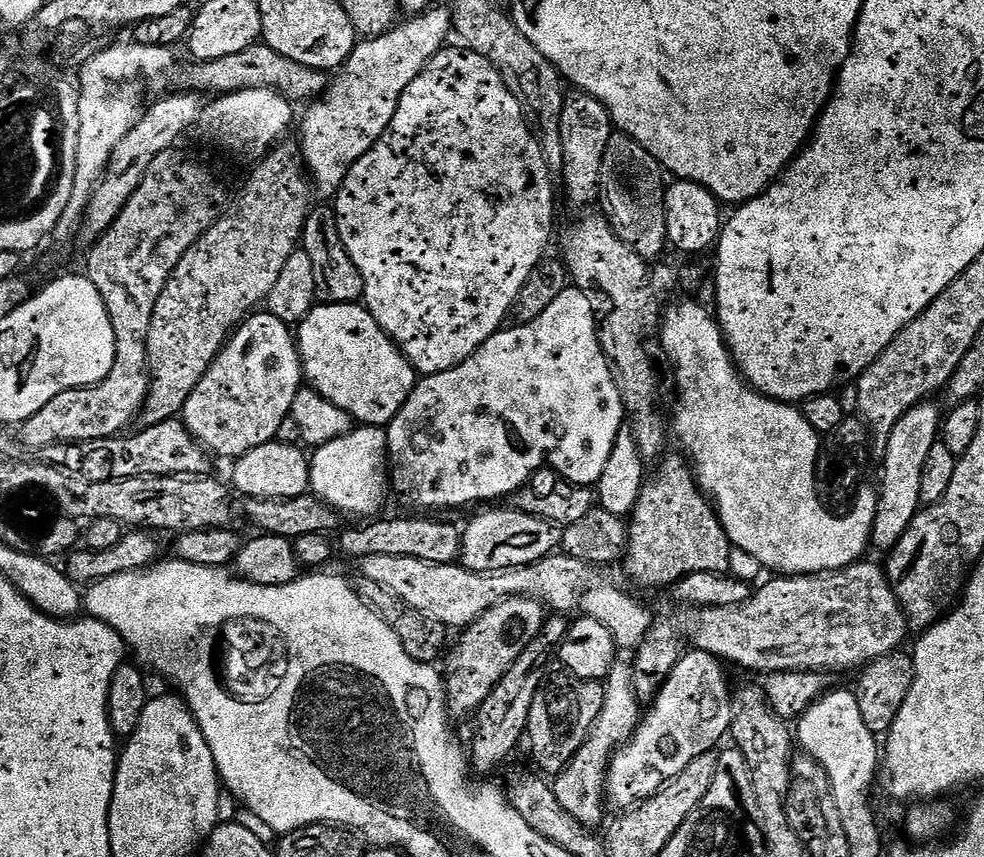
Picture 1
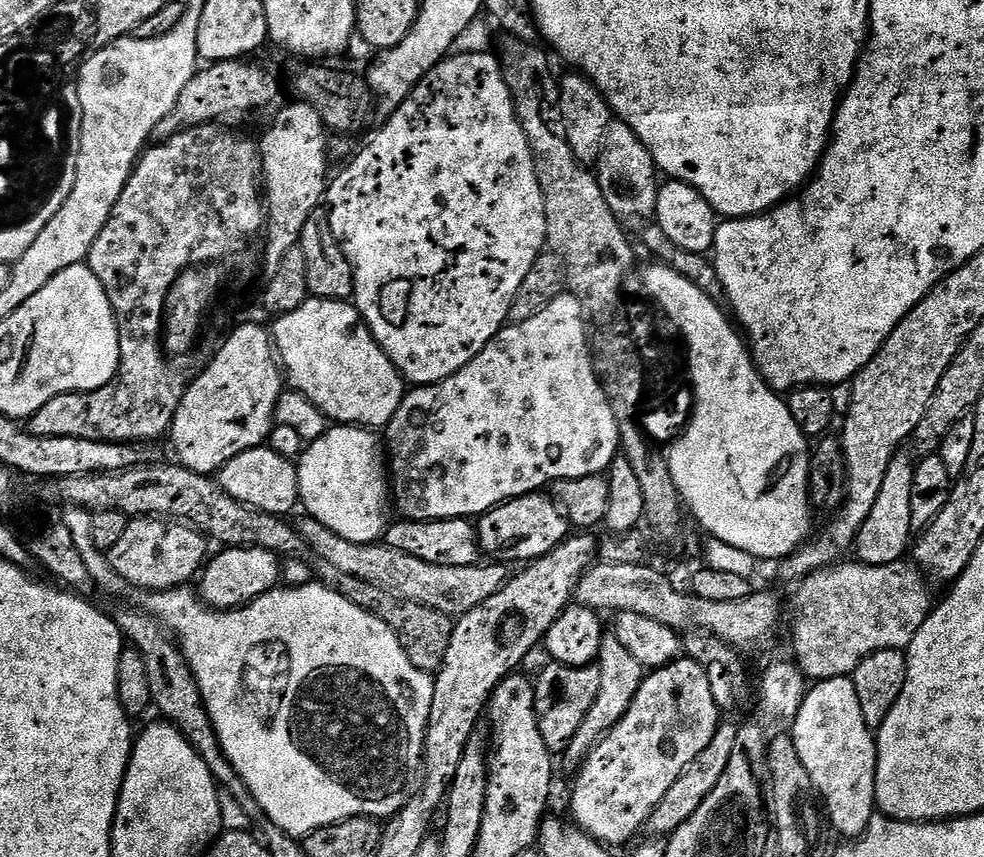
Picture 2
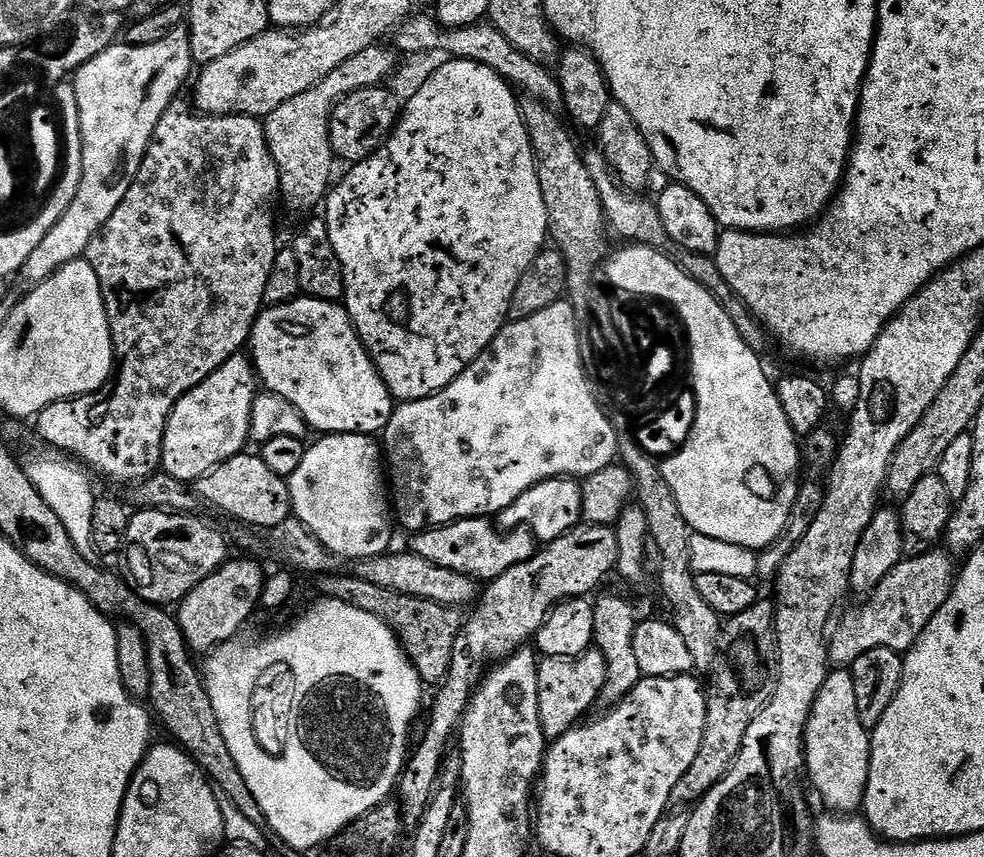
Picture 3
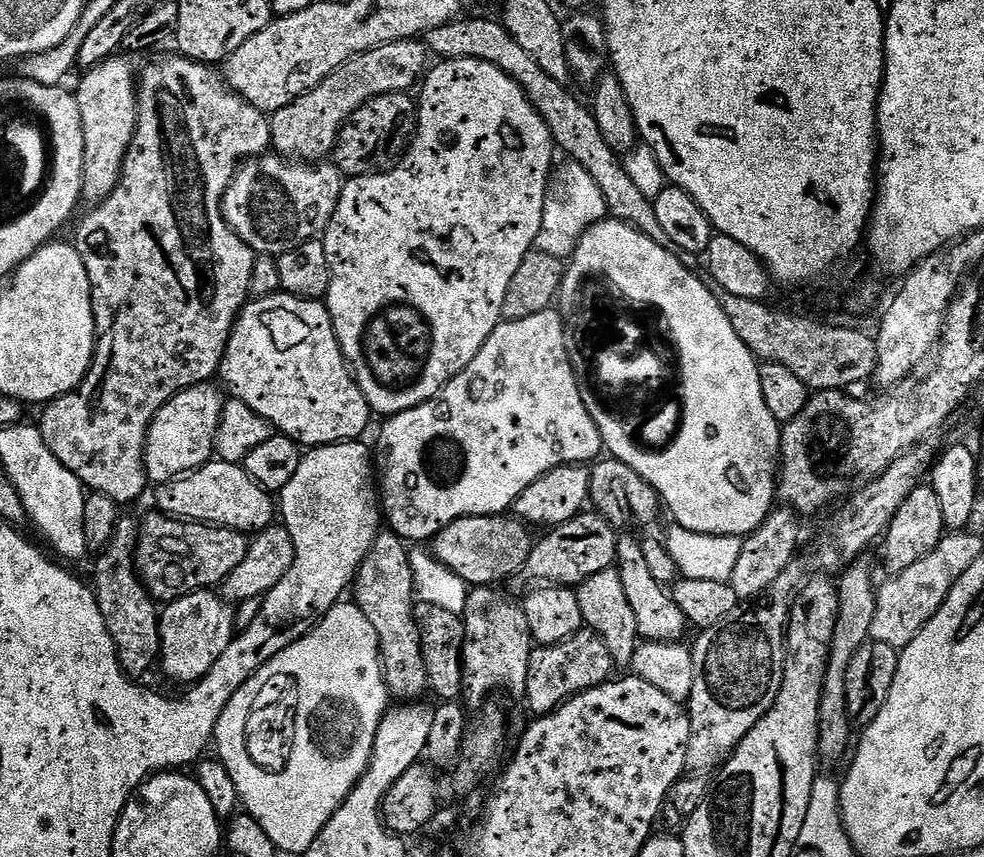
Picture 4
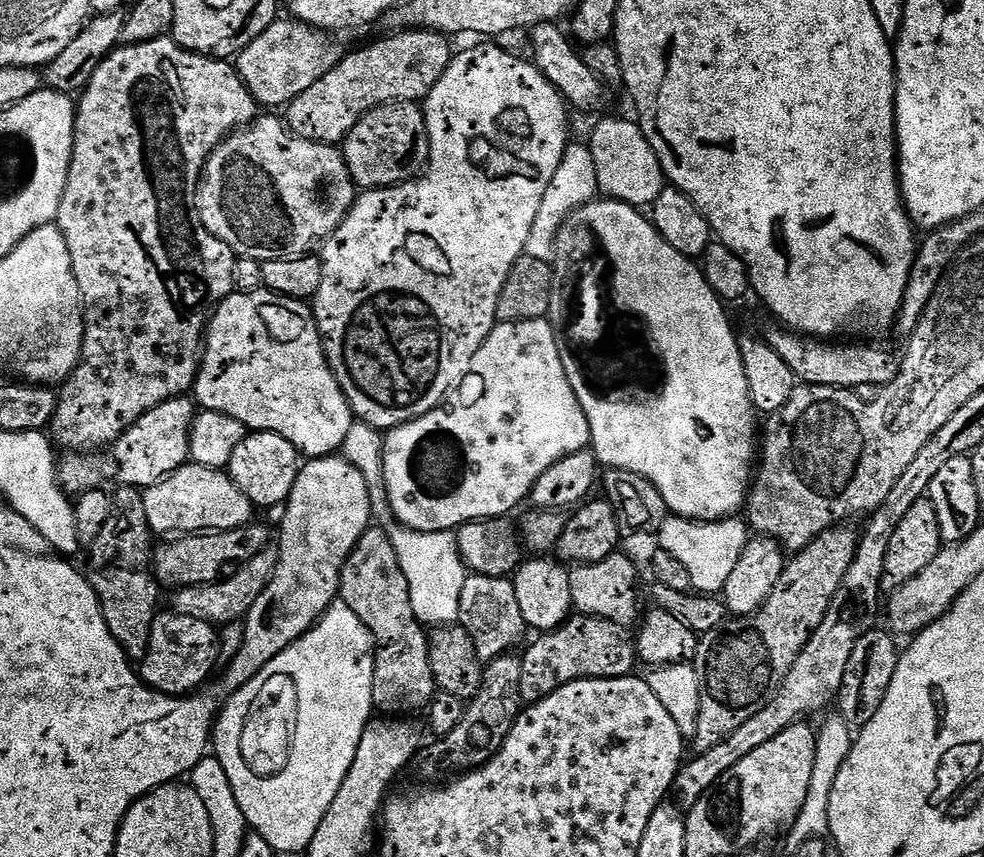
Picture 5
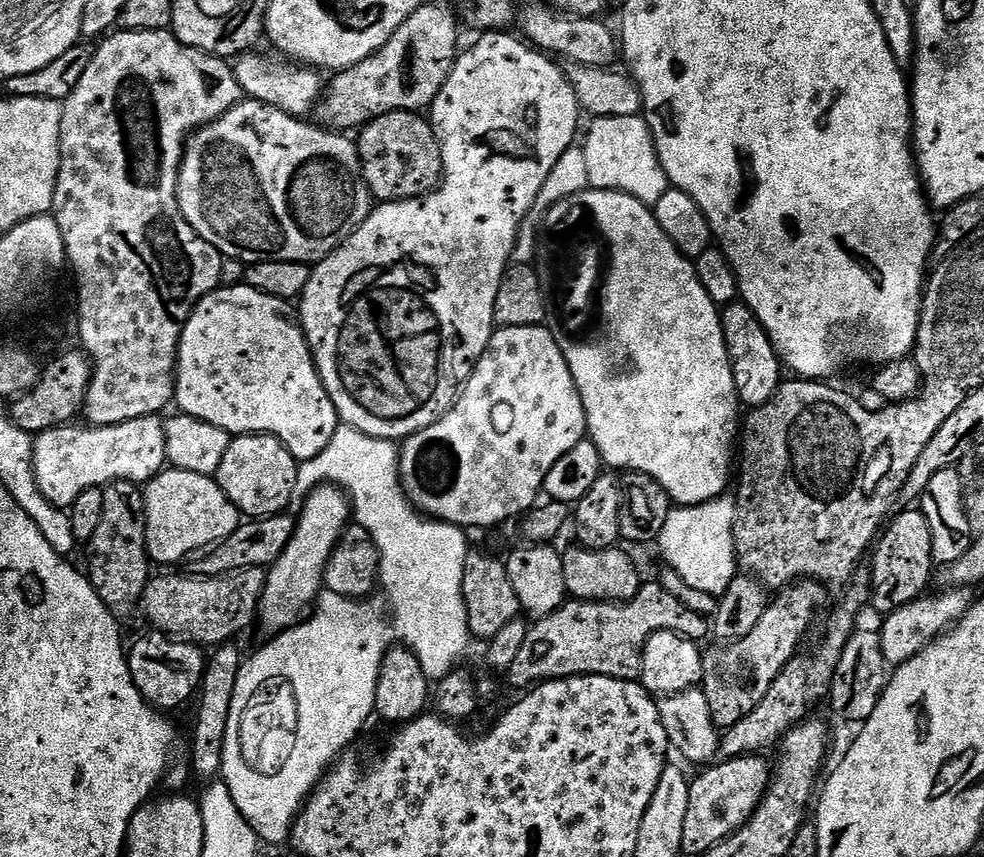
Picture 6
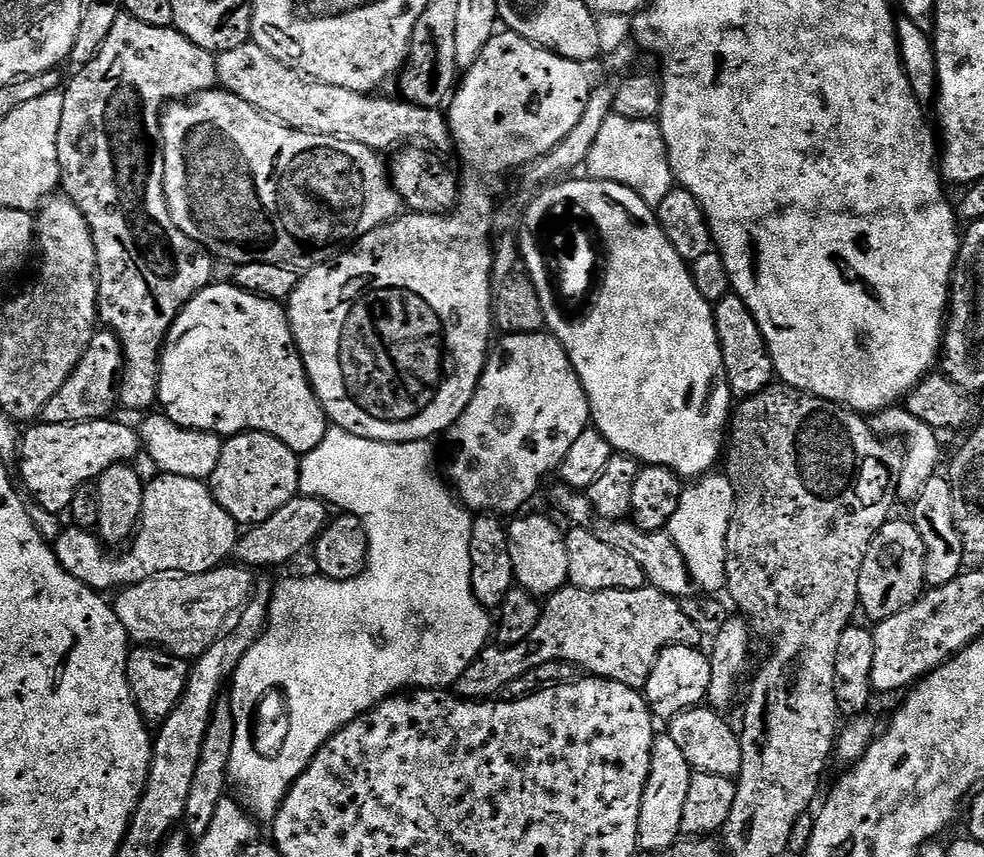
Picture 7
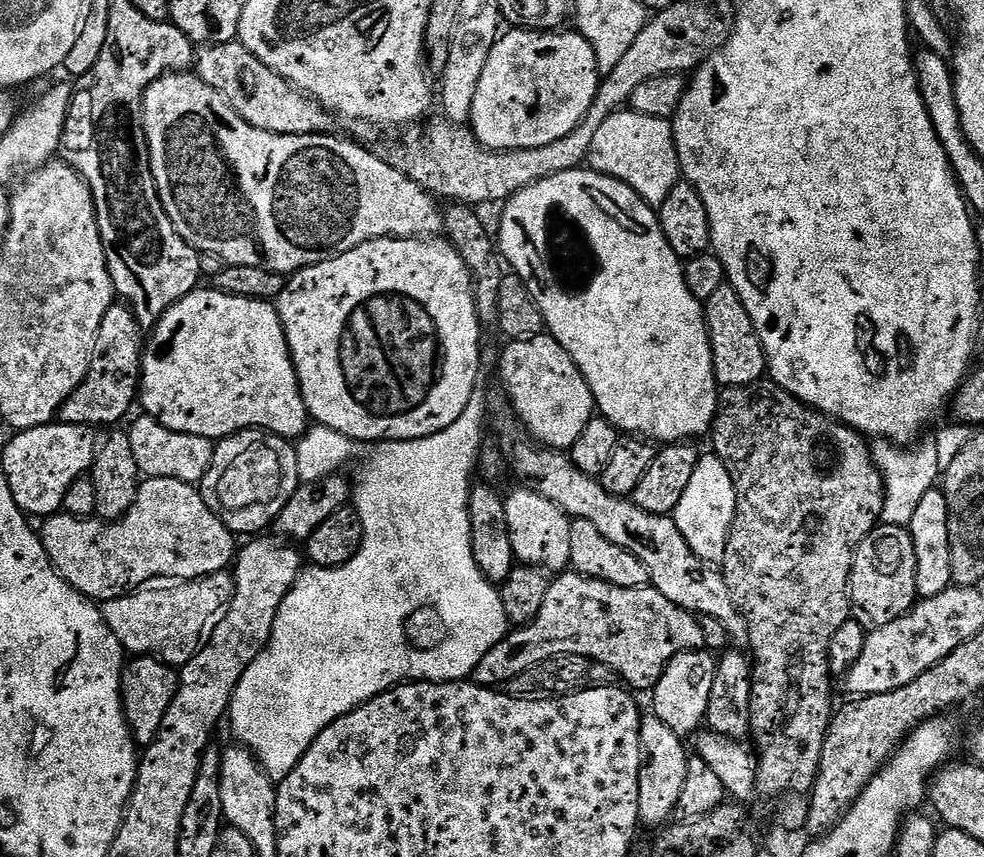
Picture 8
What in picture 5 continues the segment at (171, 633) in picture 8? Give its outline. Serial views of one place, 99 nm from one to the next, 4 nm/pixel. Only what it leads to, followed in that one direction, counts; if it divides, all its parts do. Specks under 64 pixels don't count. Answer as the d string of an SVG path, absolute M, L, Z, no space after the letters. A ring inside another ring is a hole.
M269 546L262 549L253 560L241 563L235 569L237 572L233 576L225 575L210 584L179 589L175 593L175 611L182 613L183 616L207 620L208 623L217 626L234 623L235 620L243 620L252 609L252 604L258 598L258 594L262 594L262 590L266 590L266 586L272 581L272 576L276 573L276 563L279 560L279 551L275 547Z

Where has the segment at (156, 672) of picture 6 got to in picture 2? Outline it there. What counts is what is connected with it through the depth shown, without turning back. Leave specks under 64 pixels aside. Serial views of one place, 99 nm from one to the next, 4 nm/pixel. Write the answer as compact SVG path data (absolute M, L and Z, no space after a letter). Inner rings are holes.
M224 548L205 563L199 577L198 595L213 610L243 608L251 600L265 596L281 583L281 557L265 548Z

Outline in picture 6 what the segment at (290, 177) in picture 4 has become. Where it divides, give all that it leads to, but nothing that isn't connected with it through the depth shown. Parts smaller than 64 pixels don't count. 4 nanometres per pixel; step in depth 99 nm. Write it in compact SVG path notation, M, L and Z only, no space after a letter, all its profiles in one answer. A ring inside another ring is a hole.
M244 98L213 124L195 129L187 141L176 191L180 209L196 233L229 261L281 260L315 266L371 214L374 197L362 179L359 147L339 131L308 123L312 122Z

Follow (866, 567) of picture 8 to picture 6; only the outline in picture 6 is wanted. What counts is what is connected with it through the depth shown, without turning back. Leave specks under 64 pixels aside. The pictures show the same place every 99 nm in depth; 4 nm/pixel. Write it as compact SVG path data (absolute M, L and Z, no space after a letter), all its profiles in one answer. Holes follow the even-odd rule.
M923 511L900 512L887 521L882 535L875 543L872 564L871 607L881 614L896 612L902 606L912 604L925 595L928 579L933 579L932 535L930 522L926 522ZM897 515L897 516L896 516ZM896 516L896 517L895 517ZM888 528L888 529L887 529ZM884 536L884 537L883 537ZM933 571L933 572L932 572Z

